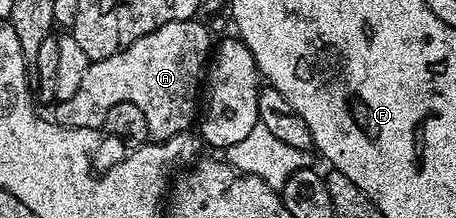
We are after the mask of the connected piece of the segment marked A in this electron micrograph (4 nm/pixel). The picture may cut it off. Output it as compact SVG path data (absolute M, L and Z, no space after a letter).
M201 19L168 22L152 34L144 34L132 46L128 46L120 54L112 54L112 58L95 60L84 74L84 82L80 82L80 90L72 94L72 98L58 100L53 105L53 119L66 128L101 129L106 122L108 110L120 102L132 102L144 110L144 118L148 122L150 140L157 142L167 140L176 134L187 131L195 123L200 112L200 93L204 88L204 77L212 59L212 40L210 32L201 24Z

